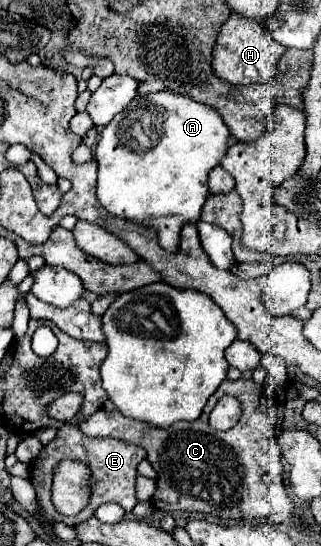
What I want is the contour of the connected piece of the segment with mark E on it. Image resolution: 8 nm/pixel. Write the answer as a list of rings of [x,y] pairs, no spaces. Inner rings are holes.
[[[60,427],[56,437],[42,447],[42,453],[38,459],[34,459],[32,463],[32,485],[36,489],[36,495],[38,495],[38,501],[40,501],[40,507],[42,507],[42,513],[46,519],[50,521],[62,521],[66,525],[76,525],[76,523],[82,523],[86,519],[90,519],[94,515],[94,511],[102,505],[102,503],[118,503],[126,509],[126,513],[130,513],[136,505],[136,491],[134,491],[134,483],[136,483],[136,467],[138,463],[146,459],[146,451],[134,443],[126,443],[126,441],[118,441],[118,439],[92,439],[92,437],[86,437],[78,427]],[[62,459],[78,459],[78,461],[84,461],[90,465],[92,469],[92,497],[90,497],[90,503],[88,503],[88,509],[84,509],[82,513],[78,513],[76,517],[66,517],[66,515],[60,515],[56,511],[56,507],[52,505],[50,501],[50,485],[52,485],[52,469],[58,465],[58,461]]]

